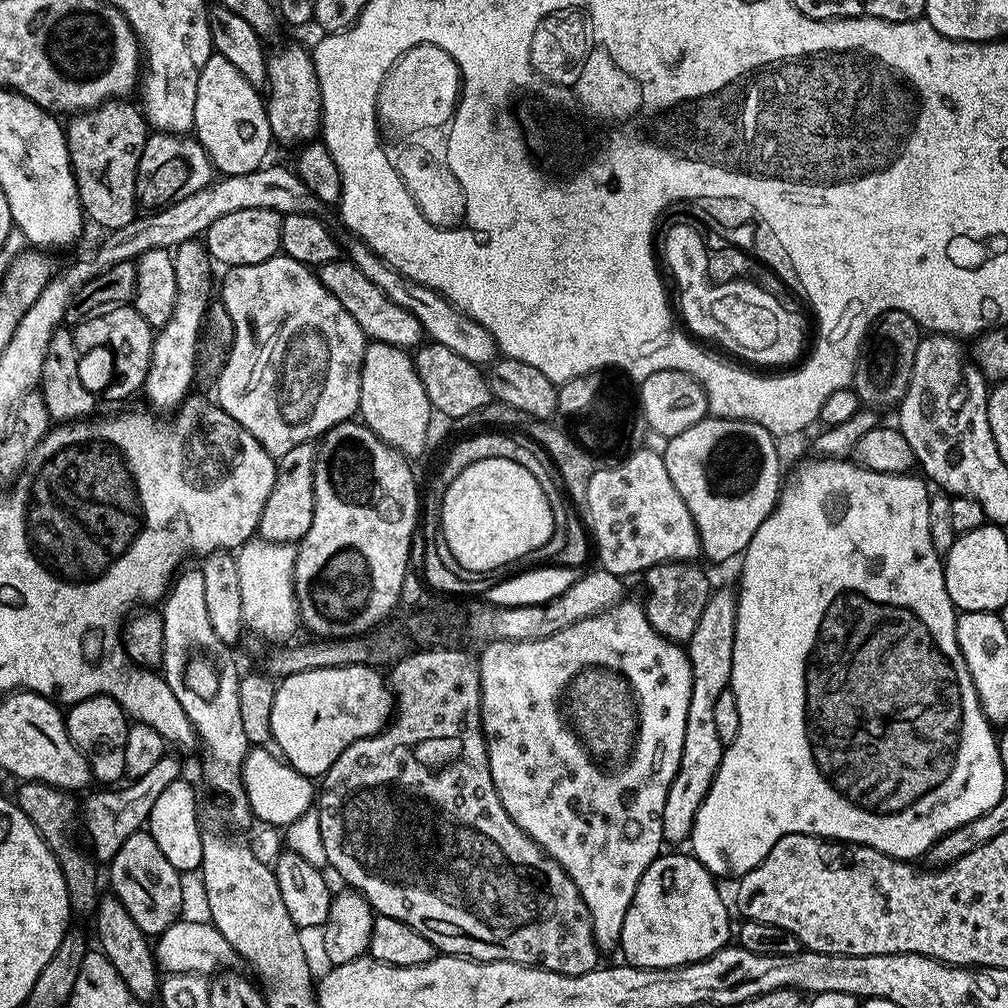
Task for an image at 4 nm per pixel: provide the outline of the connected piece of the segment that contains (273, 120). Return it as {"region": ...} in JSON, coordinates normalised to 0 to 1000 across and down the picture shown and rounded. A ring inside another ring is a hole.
{"region":[[[286,44],[279,52],[270,52],[266,58],[264,106],[271,140],[277,143],[301,144],[318,134],[321,110],[319,93],[309,51],[298,44]]]}

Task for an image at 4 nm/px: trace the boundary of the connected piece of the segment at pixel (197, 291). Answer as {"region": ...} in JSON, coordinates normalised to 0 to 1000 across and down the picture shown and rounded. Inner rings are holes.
{"region":[[[197,237],[183,239],[175,244],[171,250],[171,259],[173,280],[177,280],[173,312],[169,312],[169,319],[165,319],[165,323],[157,326],[151,334],[149,367],[141,386],[141,393],[152,401],[152,406],[174,407],[188,396],[187,387],[194,373],[194,352],[198,349],[198,328],[204,325],[206,307],[212,298],[212,262],[206,253],[205,245]]]}

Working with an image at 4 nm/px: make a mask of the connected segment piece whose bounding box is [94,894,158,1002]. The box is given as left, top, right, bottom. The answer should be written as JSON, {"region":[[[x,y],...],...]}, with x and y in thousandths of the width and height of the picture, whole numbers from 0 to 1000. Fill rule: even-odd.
{"region":[[[110,887],[100,888],[93,906],[94,913],[95,929],[99,932],[98,943],[102,944],[105,951],[110,954],[113,962],[117,962],[121,974],[125,974],[127,981],[140,994],[147,994],[147,992],[153,991],[154,988],[156,991],[157,968],[155,972],[155,964],[157,965],[157,957],[152,938],[149,936],[148,930],[144,929],[141,923],[137,923],[133,911],[129,911],[125,899],[121,899],[121,895],[115,889]]]}

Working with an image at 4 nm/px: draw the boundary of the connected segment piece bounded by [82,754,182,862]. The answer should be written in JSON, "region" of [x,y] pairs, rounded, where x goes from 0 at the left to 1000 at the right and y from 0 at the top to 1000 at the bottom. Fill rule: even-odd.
{"region":[[[165,748],[161,752],[157,752],[157,756],[153,760],[149,760],[149,764],[145,764],[145,768],[141,768],[141,772],[131,774],[128,777],[128,782],[115,780],[110,784],[99,784],[103,786],[88,785],[86,787],[88,790],[81,794],[81,821],[82,824],[83,821],[87,824],[89,832],[95,833],[94,852],[99,855],[102,853],[103,855],[110,855],[113,847],[117,847],[117,843],[121,843],[121,835],[125,835],[125,831],[129,831],[129,827],[140,824],[146,818],[149,804],[153,804],[153,796],[156,794],[157,788],[161,788],[161,784],[165,784],[165,780],[169,780],[169,776],[180,773],[180,770],[178,756],[171,751],[171,748]]]}

